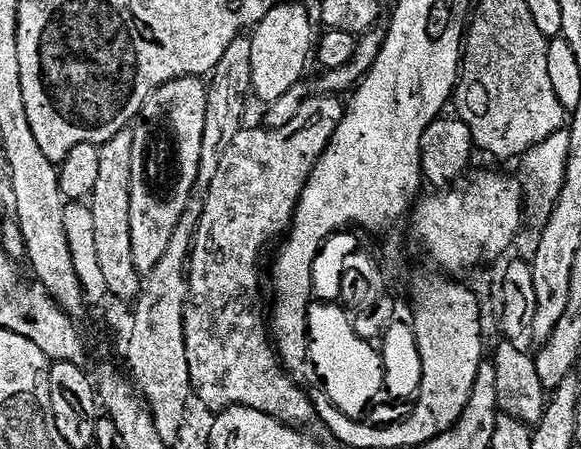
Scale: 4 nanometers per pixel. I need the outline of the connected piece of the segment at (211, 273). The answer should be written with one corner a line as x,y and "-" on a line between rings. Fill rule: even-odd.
315,93
313,96
307,96
304,104
300,104
300,112
284,124
284,128
267,130
250,130
243,128
232,136
232,140
224,148
224,156
220,156
220,168
216,168
216,176
212,179
212,184
204,192
204,201
202,202
202,215
198,221
198,232
194,236
194,246
190,251
188,261
188,309
184,316
184,344
188,352
188,372
190,373
191,391
204,400
204,404
211,407
215,412
221,412
232,406
243,406
252,408
256,412
264,412
276,420
280,420
285,426
296,426
299,428
309,427
309,422
315,421
314,399
308,393
305,394
296,383
293,382
291,375
285,366
282,365
281,358
278,357
278,351
274,349
272,335
268,329
268,314
264,309
262,311
262,270
258,267
258,261
262,258
262,249
273,240
274,237
285,235
289,231
294,221
294,209
298,206
298,198
304,192
320,156
328,148
336,128
340,124
344,113
344,102
341,97

